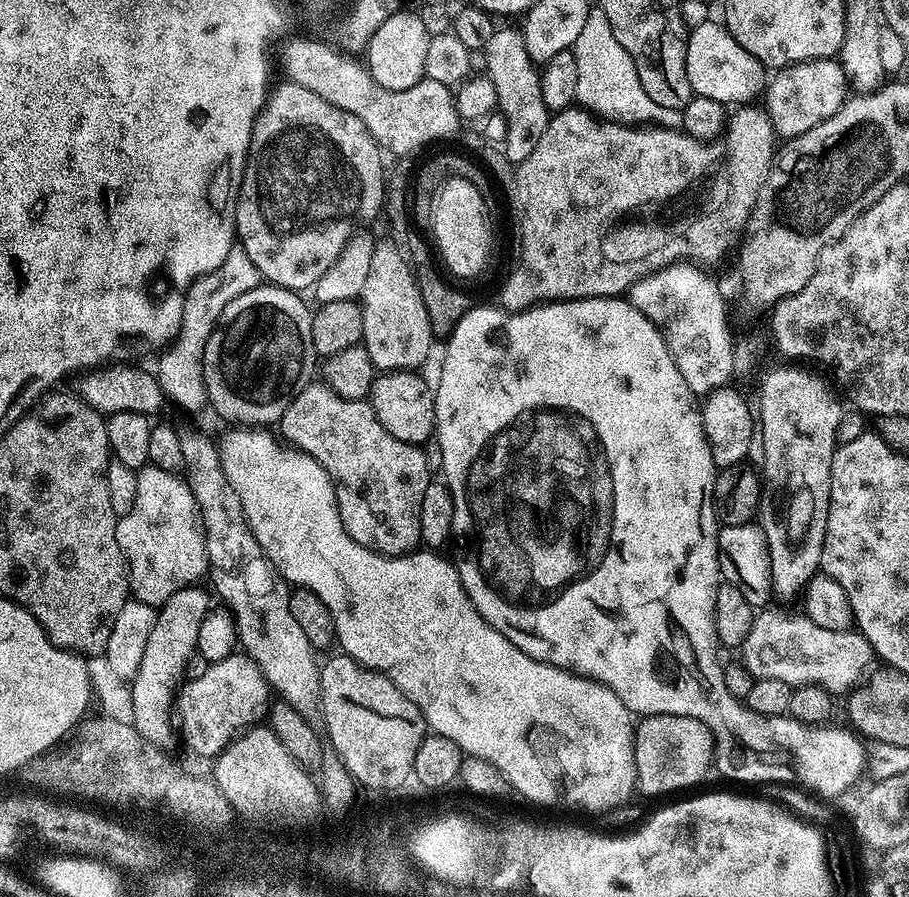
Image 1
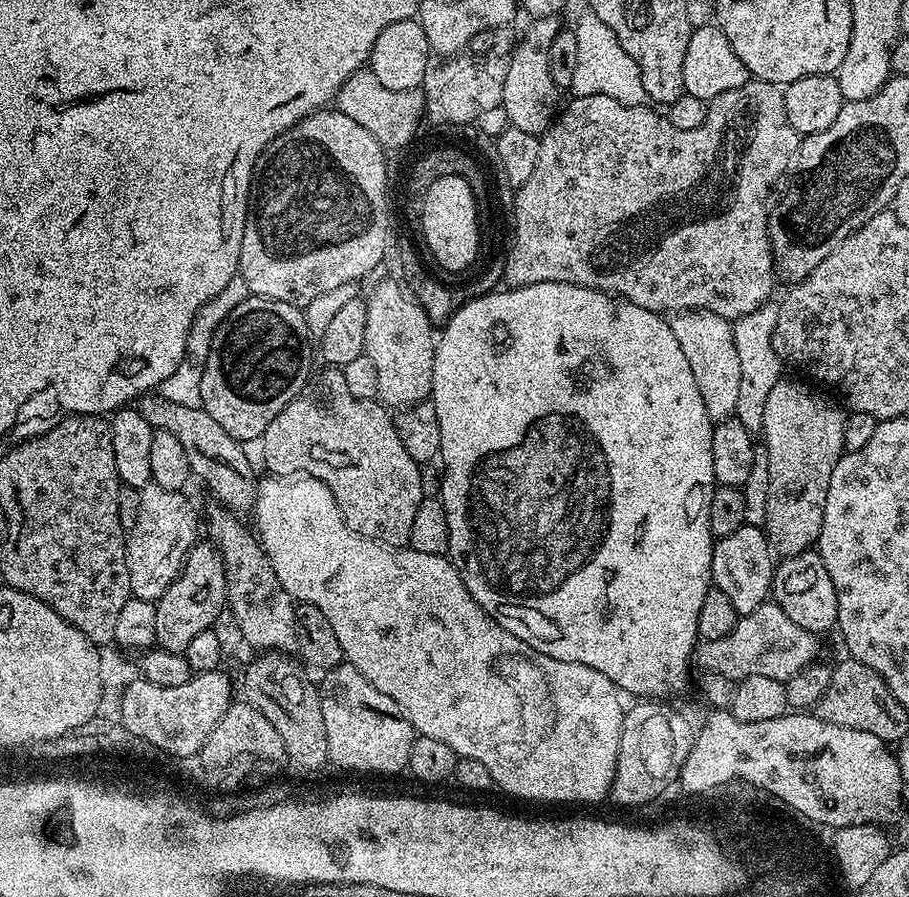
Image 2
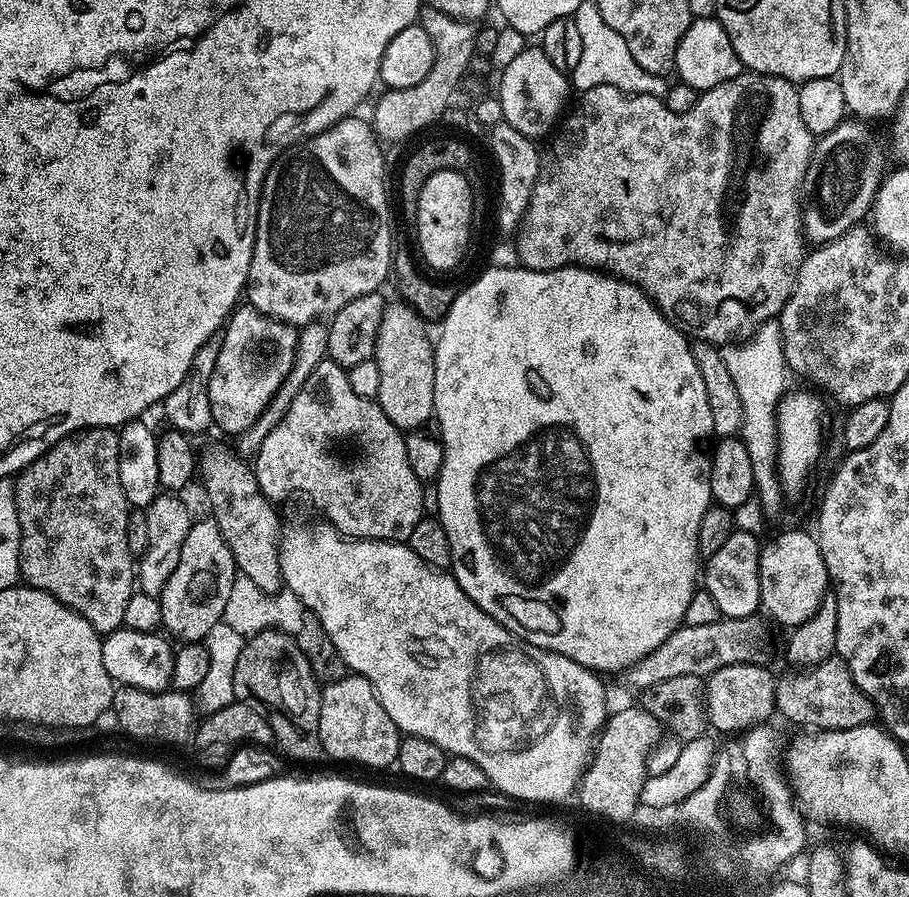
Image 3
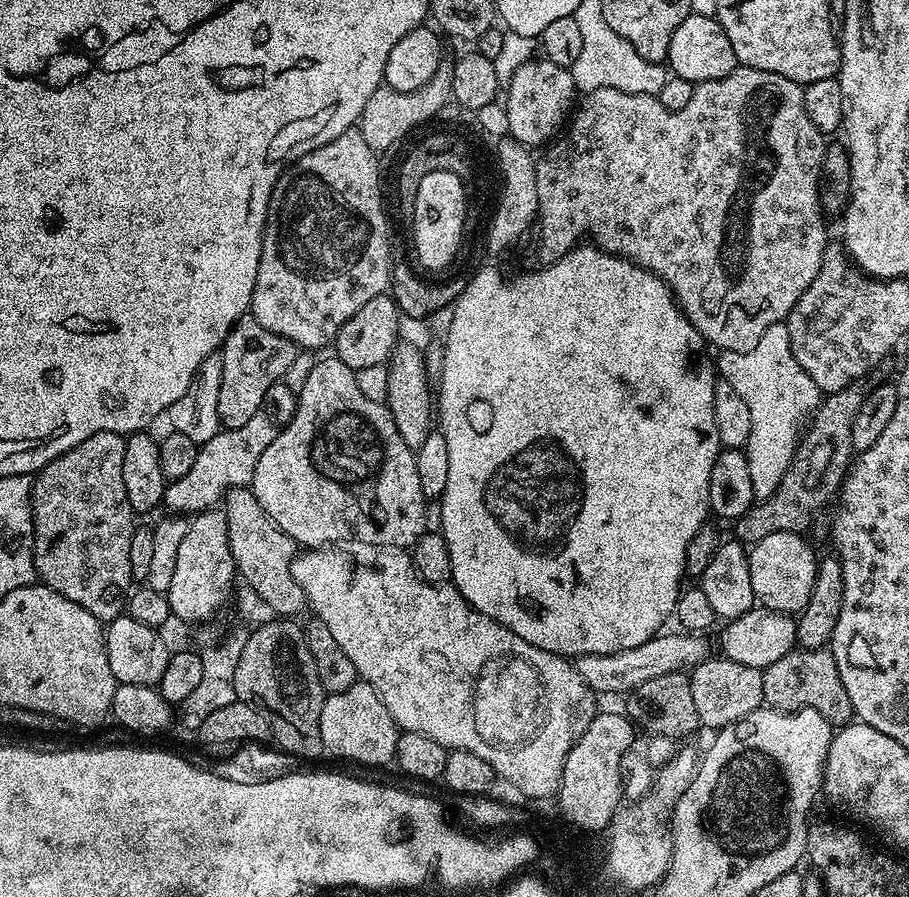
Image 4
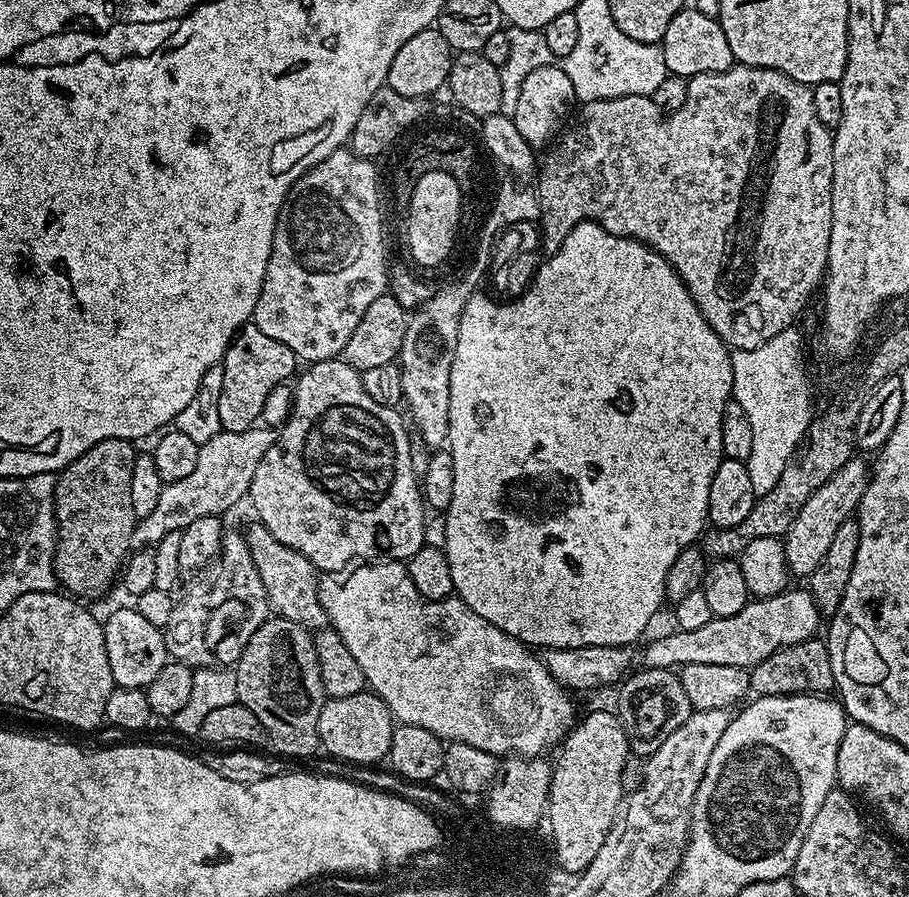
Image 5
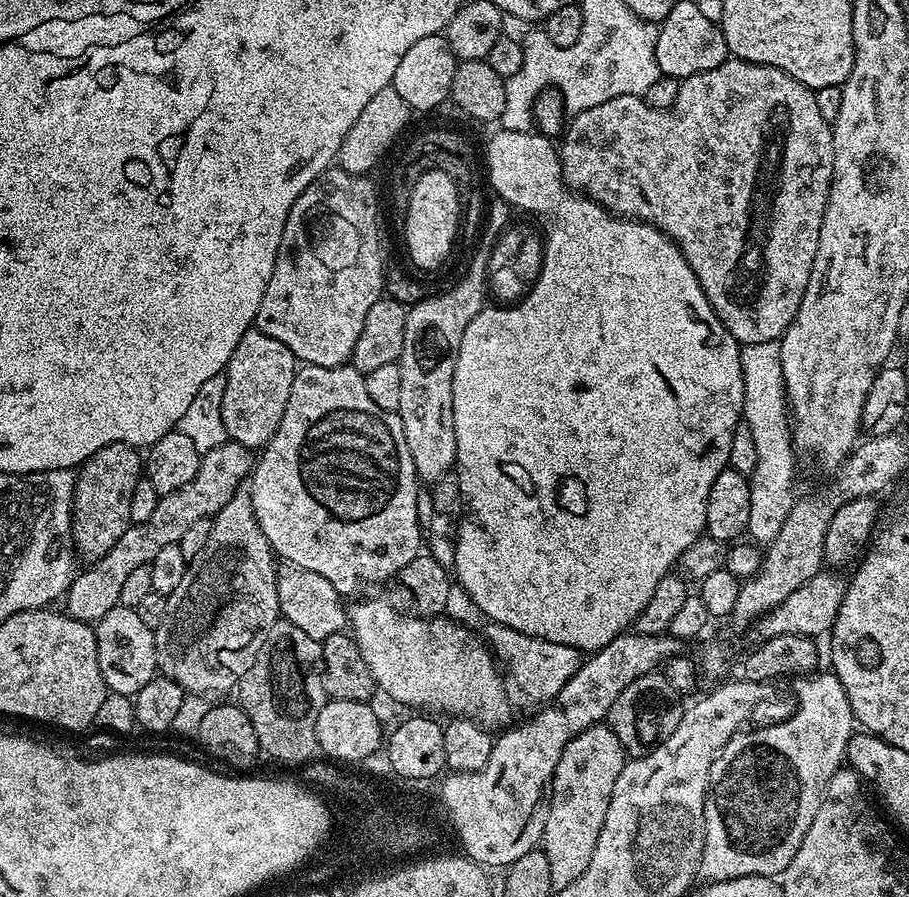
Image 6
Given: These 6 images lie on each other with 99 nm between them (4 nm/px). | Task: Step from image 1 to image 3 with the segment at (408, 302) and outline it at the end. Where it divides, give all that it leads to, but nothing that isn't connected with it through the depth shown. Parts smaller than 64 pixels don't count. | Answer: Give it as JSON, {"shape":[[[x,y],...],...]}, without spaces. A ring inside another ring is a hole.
{"shape":[[[385,303],[382,322],[378,326],[374,359],[382,378],[378,382],[376,400],[396,428],[423,428],[434,416],[434,340],[424,329],[427,328],[425,321],[410,305],[395,303]]]}

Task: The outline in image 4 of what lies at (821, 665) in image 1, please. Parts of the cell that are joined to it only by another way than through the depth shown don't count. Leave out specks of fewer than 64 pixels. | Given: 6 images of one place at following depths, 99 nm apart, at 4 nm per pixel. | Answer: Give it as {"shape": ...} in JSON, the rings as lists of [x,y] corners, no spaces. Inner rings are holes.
{"shape":[[[675,630],[669,636],[657,634],[652,639],[642,642],[642,646],[634,646],[630,650],[622,650],[614,654],[586,654],[577,656],[574,667],[577,674],[586,682],[593,693],[621,692],[627,694],[634,691],[642,682],[650,682],[650,678],[658,678],[658,674],[667,672],[683,672],[696,668],[709,659],[708,636],[699,632]]]}

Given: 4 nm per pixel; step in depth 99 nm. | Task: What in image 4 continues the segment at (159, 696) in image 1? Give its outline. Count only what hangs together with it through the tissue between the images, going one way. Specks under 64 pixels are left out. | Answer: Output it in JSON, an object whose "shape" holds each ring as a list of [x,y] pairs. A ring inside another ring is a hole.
{"shape":[[[219,507],[195,513],[188,520],[186,538],[182,538],[174,566],[174,578],[170,578],[166,593],[173,617],[188,624],[200,624],[210,619],[223,606],[232,588],[232,579],[235,581],[237,576],[234,554],[230,554],[226,514]]]}

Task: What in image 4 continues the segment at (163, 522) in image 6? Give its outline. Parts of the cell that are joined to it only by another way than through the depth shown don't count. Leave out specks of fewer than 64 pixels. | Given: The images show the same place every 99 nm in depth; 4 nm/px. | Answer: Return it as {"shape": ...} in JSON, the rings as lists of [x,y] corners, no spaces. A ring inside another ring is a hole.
{"shape":[[[267,414],[250,418],[237,428],[224,428],[210,442],[199,445],[194,458],[194,466],[182,478],[171,481],[164,490],[163,507],[172,514],[195,514],[207,512],[217,507],[232,488],[251,485],[254,470],[258,466],[258,458],[274,442],[278,431]]]}

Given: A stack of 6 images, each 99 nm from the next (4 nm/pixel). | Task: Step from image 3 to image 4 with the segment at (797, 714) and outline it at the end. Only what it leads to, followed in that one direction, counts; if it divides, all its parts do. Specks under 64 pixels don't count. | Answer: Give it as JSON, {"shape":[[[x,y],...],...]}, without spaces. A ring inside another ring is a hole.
{"shape":[[[831,647],[800,648],[787,652],[778,662],[763,669],[762,676],[763,703],[779,712],[796,712],[799,708],[809,708],[822,718],[826,718],[833,726],[843,726],[853,719],[850,694],[846,694],[846,686],[842,686],[842,678],[838,674],[838,662],[834,658]]]}

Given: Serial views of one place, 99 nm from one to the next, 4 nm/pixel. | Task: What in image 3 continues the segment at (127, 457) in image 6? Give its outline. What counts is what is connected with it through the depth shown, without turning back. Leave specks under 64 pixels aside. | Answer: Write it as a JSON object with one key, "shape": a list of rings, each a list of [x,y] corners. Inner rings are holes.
{"shape":[[[81,428],[78,432],[72,432],[66,438],[62,438],[53,448],[47,448],[32,464],[26,465],[15,477],[16,485],[16,509],[18,510],[18,522],[20,523],[20,574],[23,583],[30,588],[40,588],[49,592],[58,602],[62,602],[70,610],[74,610],[94,630],[101,634],[117,632],[124,623],[126,614],[126,602],[130,602],[134,591],[134,585],[138,580],[138,572],[134,567],[134,557],[130,546],[126,542],[126,522],[130,505],[126,494],[122,494],[122,481],[118,479],[118,435],[111,428]]]}

